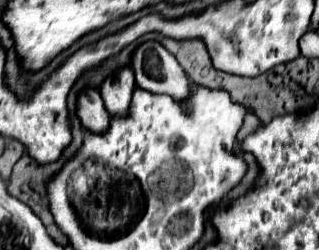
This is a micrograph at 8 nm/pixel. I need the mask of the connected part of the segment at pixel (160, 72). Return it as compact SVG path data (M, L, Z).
M141 43L131 57L131 67L137 85L151 93L173 93L173 97L185 97L189 79L177 59L159 43Z

